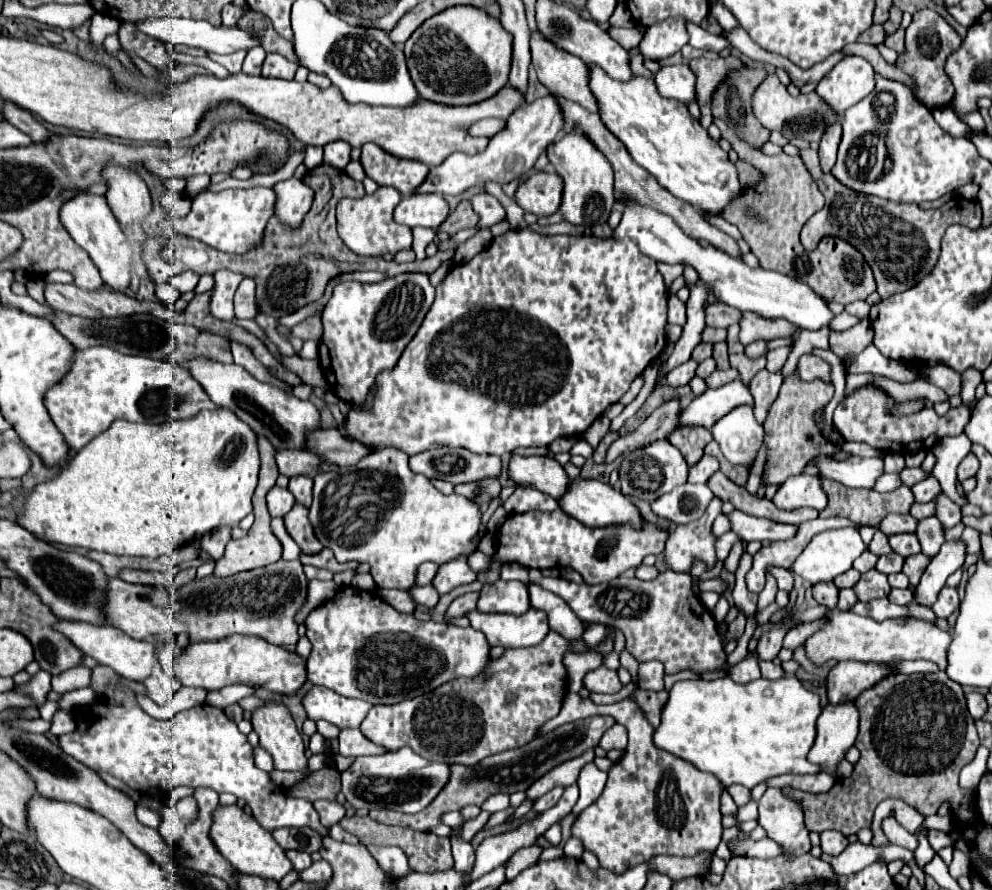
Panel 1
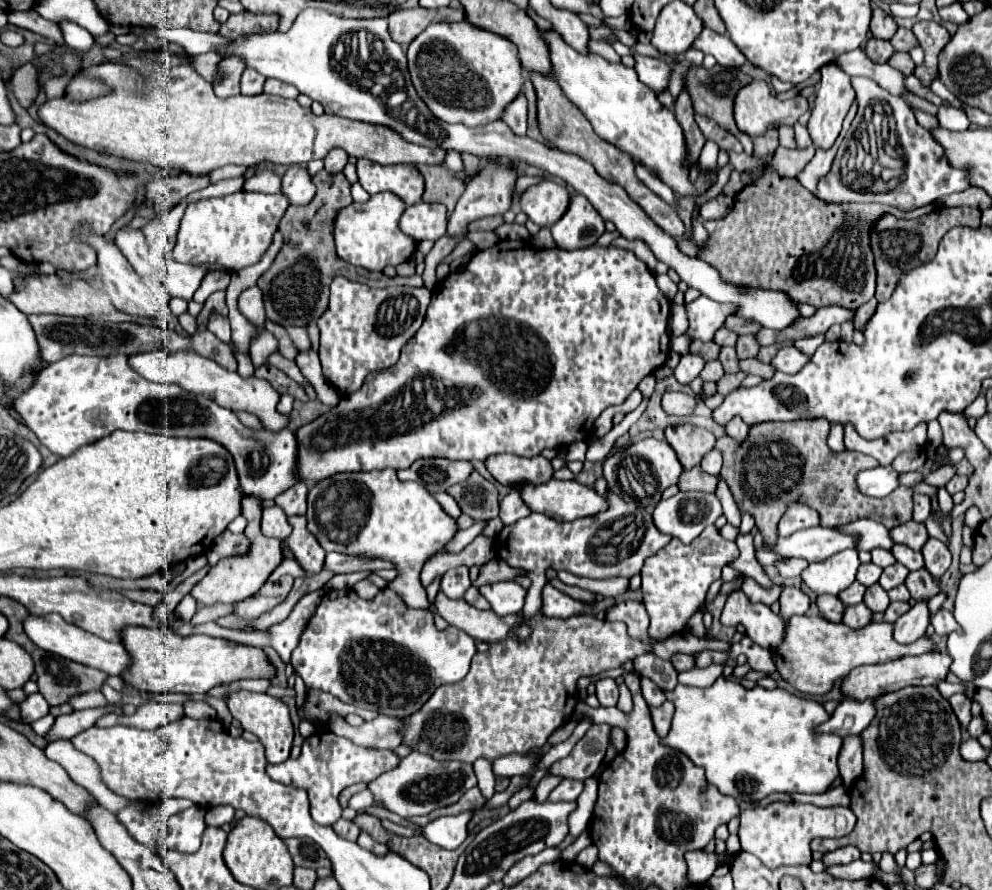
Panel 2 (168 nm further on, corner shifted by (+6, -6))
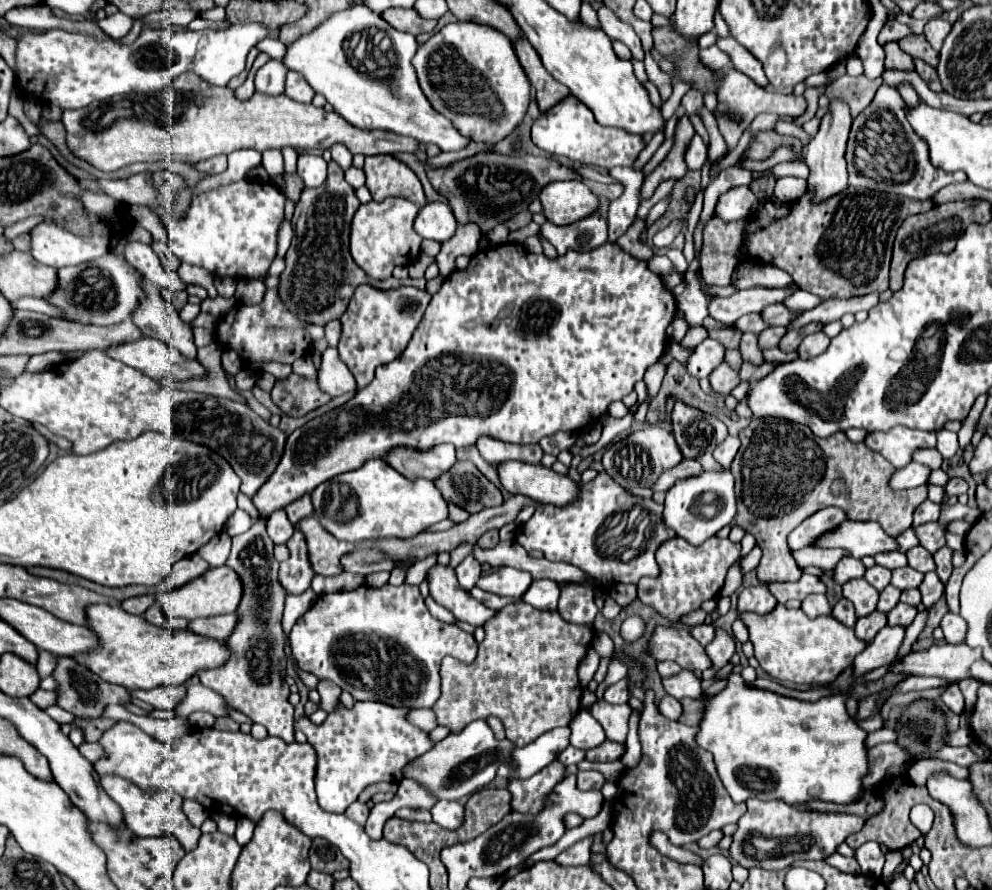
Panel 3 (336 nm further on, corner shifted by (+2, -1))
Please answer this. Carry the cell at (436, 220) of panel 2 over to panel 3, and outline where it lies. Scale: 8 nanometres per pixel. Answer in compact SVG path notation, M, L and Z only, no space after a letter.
M432 201L426 203L420 211L418 217L414 219L414 231L424 237L424 239L434 239L444 243L450 239L456 231L456 219L452 215L452 209L444 201Z

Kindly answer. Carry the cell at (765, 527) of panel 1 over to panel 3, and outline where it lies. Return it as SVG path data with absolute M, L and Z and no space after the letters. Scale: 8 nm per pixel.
M846 519L834 533L826 533L826 537L820 537L814 541L812 547L824 547L824 549L846 549L852 557L864 557L864 555L876 555L882 551L894 551L898 549L896 541L884 533L884 529L878 523L872 521L852 521Z

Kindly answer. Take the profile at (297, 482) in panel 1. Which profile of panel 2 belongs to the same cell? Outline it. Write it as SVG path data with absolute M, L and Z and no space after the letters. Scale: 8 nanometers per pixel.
M298 482L296 486L290 486L290 490L282 492L274 502L284 510L286 516L306 514L306 494L308 486L304 482Z

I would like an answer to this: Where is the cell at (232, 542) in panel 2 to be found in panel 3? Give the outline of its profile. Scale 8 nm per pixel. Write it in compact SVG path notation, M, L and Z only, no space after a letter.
M266 519L254 521L246 533L232 537L232 551L226 565L232 567L244 583L242 603L238 607L240 619L226 641L232 647L232 657L226 665L202 671L198 677L208 689L222 695L230 707L242 711L254 723L264 725L268 735L290 743L294 741L294 707L288 701L290 689L284 683L286 655L284 633L280 627L286 593L278 583L278 561L274 561L272 549L274 543L266 537Z

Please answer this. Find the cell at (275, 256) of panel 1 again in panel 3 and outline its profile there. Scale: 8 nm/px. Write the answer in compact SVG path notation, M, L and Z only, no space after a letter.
M334 161L328 163L328 177L326 177L324 185L320 185L316 189L304 189L300 195L300 201L296 203L296 211L294 211L294 215L298 215L298 221L294 217L296 239L292 239L292 245L284 257L286 269L280 275L278 297L292 313L298 313L298 317L302 317L302 321L308 321L312 325L326 325L330 319L338 319L342 315L340 307L348 305L348 299L352 297L354 287L360 283L368 283L368 285L374 285L378 289L400 287L400 279L396 279L396 277L388 277L386 281L370 283L372 277L366 277L366 273L362 273L362 269L358 269L358 265L350 257L350 251L348 251L350 221L352 221L352 215L356 213L358 205L360 205L360 201L354 193L354 187L346 183L344 171Z

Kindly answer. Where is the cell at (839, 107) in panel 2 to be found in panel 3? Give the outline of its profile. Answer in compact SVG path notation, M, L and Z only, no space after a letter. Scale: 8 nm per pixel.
M832 99L828 105L828 113L822 117L820 129L816 137L808 143L806 147L806 165L810 167L810 177L808 177L808 189L814 189L814 201L822 201L826 197L832 197L834 193L840 193L846 183L848 183L848 171L846 171L846 161L844 161L844 149L850 133L852 117L850 117L850 107L842 99Z

